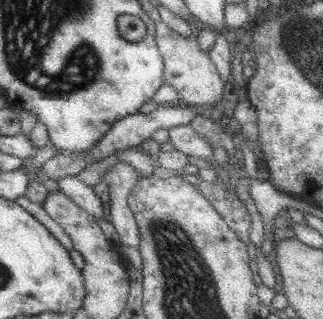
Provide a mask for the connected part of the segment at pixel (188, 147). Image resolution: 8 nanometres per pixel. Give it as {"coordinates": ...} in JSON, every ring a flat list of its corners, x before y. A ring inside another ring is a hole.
{"coordinates":[[190,124,168,129,168,142,185,155,208,161,213,158,213,149,205,137,201,137]]}

